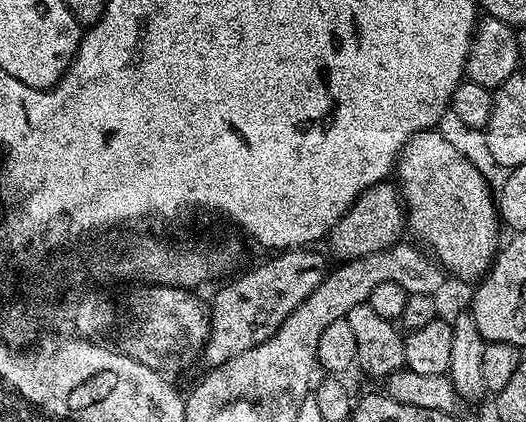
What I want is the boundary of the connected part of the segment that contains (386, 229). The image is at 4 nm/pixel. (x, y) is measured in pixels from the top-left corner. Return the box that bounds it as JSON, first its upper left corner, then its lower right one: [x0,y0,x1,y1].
[326,183,406,261]

